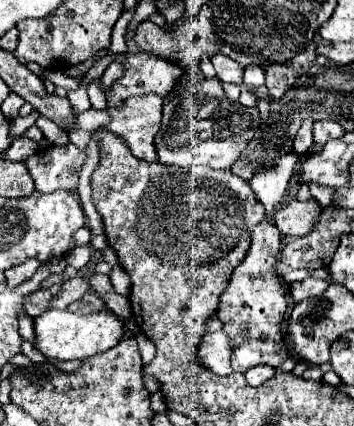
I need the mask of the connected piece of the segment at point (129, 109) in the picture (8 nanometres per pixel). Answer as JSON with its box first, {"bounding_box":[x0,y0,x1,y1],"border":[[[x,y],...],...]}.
{"bounding_box":[103,93,163,163],"border":[[[145,93],[141,97],[131,97],[118,107],[107,107],[107,115],[109,115],[109,123],[103,127],[107,131],[111,131],[113,135],[121,137],[129,149],[133,151],[135,157],[153,163],[157,161],[157,153],[153,149],[153,137],[159,129],[162,121],[163,98],[157,93]]]}

